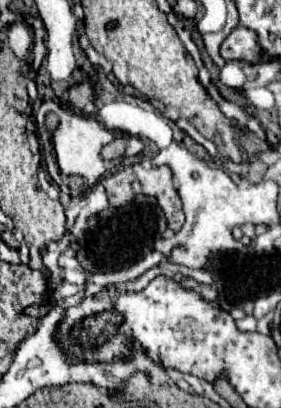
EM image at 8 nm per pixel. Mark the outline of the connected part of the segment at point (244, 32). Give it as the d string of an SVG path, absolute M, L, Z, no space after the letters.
M240 25L234 27L232 33L222 41L220 55L226 61L242 59L242 61L252 63L258 57L258 43L256 43L254 31L246 29L246 27L240 27Z

